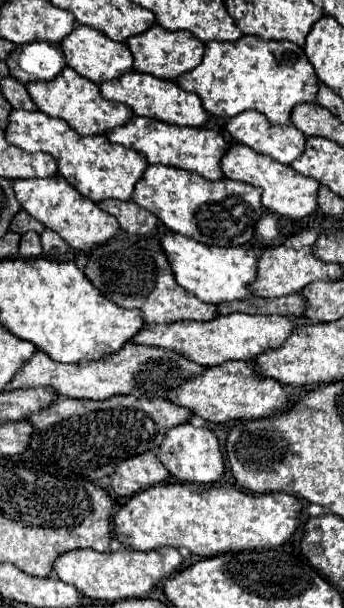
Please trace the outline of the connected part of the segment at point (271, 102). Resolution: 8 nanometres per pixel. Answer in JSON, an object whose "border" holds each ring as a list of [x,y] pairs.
{"border":[[[241,36],[235,42],[209,42],[205,44],[205,54],[203,62],[189,70],[185,76],[177,78],[177,86],[193,92],[199,96],[201,106],[211,114],[219,118],[231,118],[237,116],[239,112],[245,110],[257,110],[267,116],[271,124],[289,124],[291,108],[301,102],[313,102],[315,92],[319,90],[317,86],[317,76],[315,70],[311,68],[303,48],[291,44],[291,42],[265,42],[255,36]]]}

